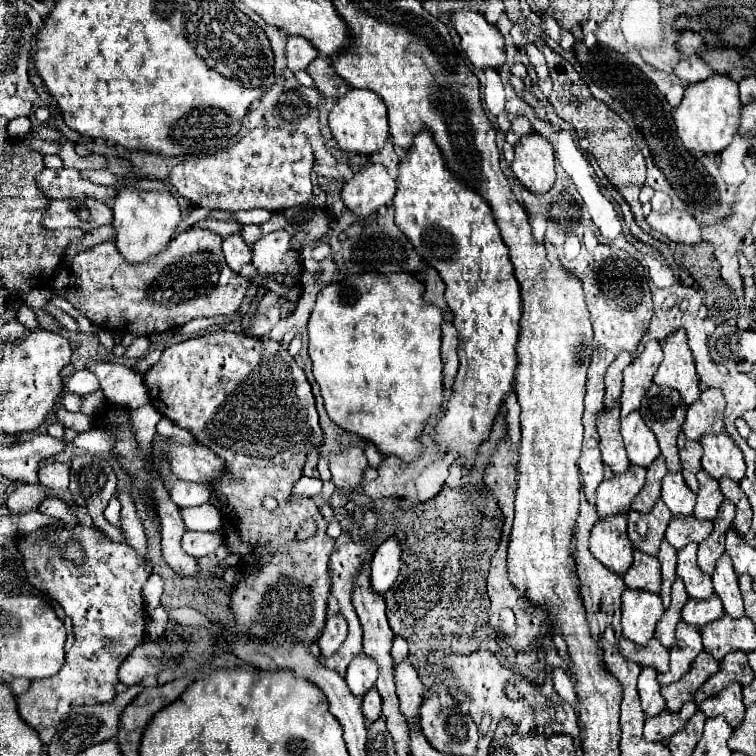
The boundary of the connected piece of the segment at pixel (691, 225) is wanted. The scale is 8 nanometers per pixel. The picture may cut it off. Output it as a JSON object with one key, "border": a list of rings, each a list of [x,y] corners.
{"border":[[[672,209],[668,213],[650,213],[646,217],[648,225],[658,233],[666,235],[674,243],[700,243],[700,225],[688,211]]]}

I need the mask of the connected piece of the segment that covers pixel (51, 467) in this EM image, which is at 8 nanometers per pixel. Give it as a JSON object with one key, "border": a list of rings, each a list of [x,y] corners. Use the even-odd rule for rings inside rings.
{"border":[[[48,463],[38,469],[38,479],[42,485],[52,489],[66,489],[68,487],[68,473],[70,467],[64,463]]]}

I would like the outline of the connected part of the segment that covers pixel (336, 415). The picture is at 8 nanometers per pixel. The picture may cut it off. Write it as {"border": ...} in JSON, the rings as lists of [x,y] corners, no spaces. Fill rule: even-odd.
{"border":[[[364,273],[326,285],[308,321],[308,355],[320,385],[328,417],[342,429],[360,435],[384,455],[412,461],[420,455],[420,433],[442,403],[440,325],[442,311],[422,299],[424,285],[412,273]]]}

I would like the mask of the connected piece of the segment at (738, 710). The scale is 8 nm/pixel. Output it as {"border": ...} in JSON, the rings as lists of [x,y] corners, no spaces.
{"border":[[[732,683],[722,693],[706,699],[700,703],[700,711],[706,713],[706,717],[718,717],[722,715],[734,729],[744,721],[744,703],[742,703],[742,685]]]}

